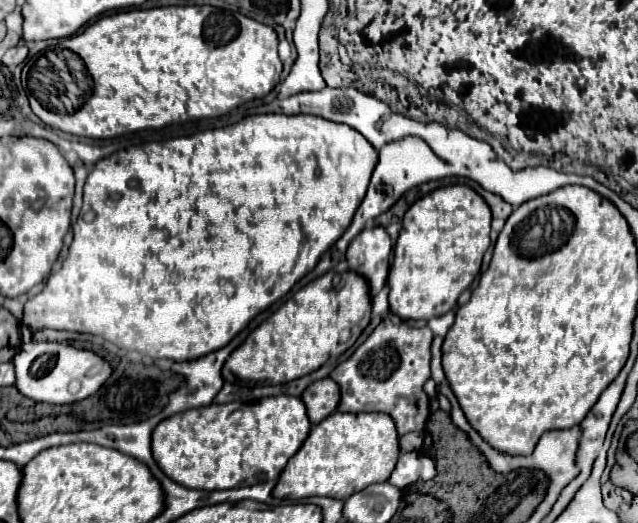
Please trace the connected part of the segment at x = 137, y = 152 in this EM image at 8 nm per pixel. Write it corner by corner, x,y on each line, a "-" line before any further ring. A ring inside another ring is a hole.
270,113
270,115
254,115
254,117
246,117
242,119
240,123
236,125
230,125
230,127
224,127
224,129
212,129
212,131
204,131
204,133
196,133
196,135
190,135
190,137
178,137
178,139
170,139
170,141
162,141
162,143
142,143
142,145
134,145
134,147
126,147
126,149
120,149
116,153
112,153
110,157
106,159
100,159
94,169
90,171
86,183
84,183
84,203
82,203
82,209
80,209
80,215
78,215
78,221
74,225
74,241
68,249
68,255
62,263
62,269
58,273
52,273
46,287
32,299
26,301
24,305
24,319
22,323
28,325
32,331
34,329
64,329
64,331
78,331
78,333
90,333
90,335
102,335
104,339
108,339
110,343
118,345
120,349
126,349
126,351
140,351
142,355
148,355
152,359
174,359
174,361
188,361
188,359
198,359
206,353
212,353
220,347
224,347
232,337
236,337
258,313
262,313
264,309
268,309
274,301
278,301
280,297
284,297
296,281
300,281
306,273
310,273
318,259
322,257
322,253
326,253
340,237
342,233
348,229
358,205
362,203
364,195
366,195
366,187
370,183
370,175
374,171
378,163
378,151
370,147
368,141
364,141
356,131
352,131
350,127
344,127
340,123
332,123
332,121
326,121
326,119
320,119
320,117
314,117
314,115
276,115
276,113

